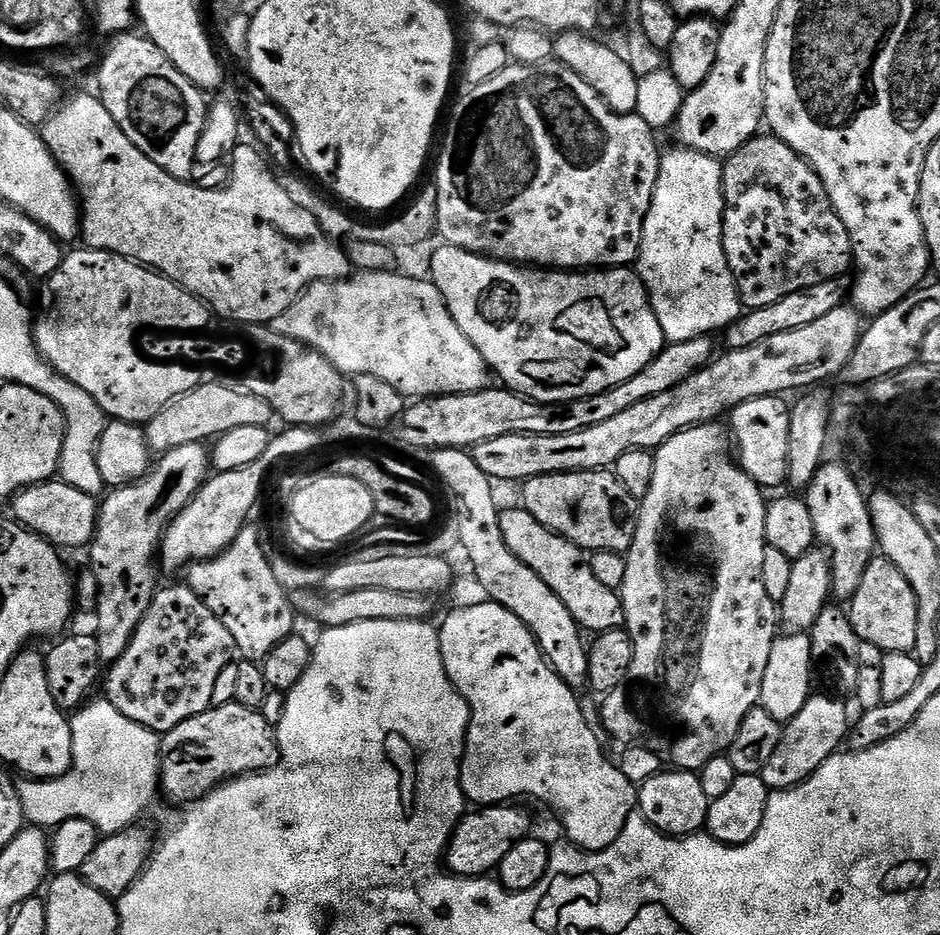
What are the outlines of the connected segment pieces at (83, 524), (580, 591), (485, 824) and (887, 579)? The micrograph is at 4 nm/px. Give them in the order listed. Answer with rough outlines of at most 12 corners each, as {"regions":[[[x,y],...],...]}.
{"regions":[[[59,478],[17,492],[17,524],[60,550],[87,549],[97,497]],[[523,506],[500,512],[509,552],[585,633],[625,627],[624,603],[581,548]],[[520,806],[469,811],[448,840],[453,876],[484,878],[532,820]],[[873,558],[852,595],[861,641],[911,652],[918,606],[910,582]]]}

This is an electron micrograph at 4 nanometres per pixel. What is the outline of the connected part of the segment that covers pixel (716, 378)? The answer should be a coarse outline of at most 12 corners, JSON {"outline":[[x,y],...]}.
{"outline":[[861,317],[725,351],[686,382],[554,438],[470,449],[496,482],[611,469],[742,402],[839,377]]}

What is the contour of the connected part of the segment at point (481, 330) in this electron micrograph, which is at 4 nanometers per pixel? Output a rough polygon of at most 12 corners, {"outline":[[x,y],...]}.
{"outline":[[440,246],[430,279],[508,391],[602,394],[666,341],[631,267]]}

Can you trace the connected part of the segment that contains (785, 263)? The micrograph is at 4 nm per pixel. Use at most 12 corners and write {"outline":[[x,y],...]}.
{"outline":[[758,134],[722,167],[745,309],[843,277],[822,178]]}

